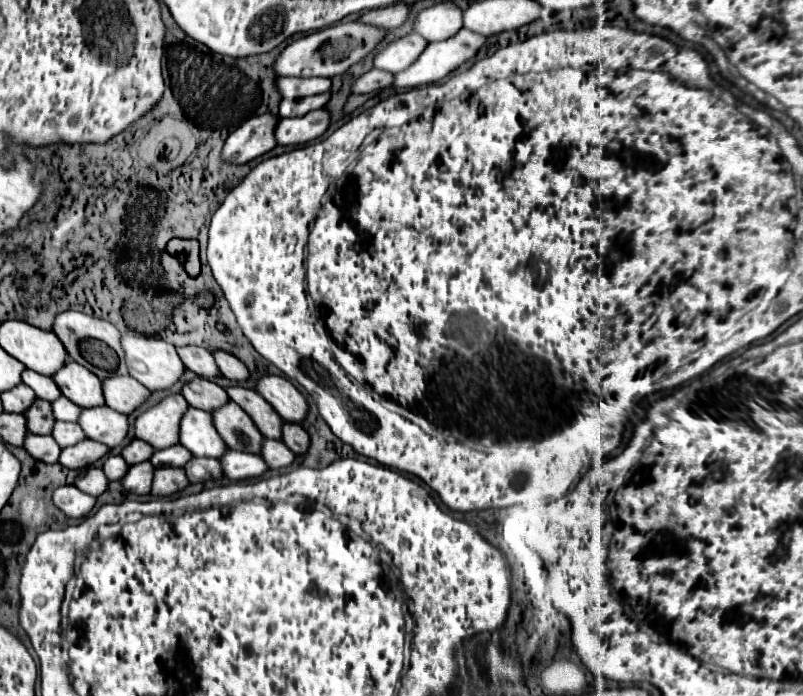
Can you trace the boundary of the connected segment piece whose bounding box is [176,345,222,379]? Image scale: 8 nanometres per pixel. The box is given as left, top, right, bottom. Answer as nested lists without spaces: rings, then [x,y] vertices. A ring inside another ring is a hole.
[[[190,345],[190,347],[180,347],[180,349],[176,349],[176,351],[178,351],[178,355],[182,357],[184,365],[186,365],[190,371],[194,371],[196,375],[206,377],[206,379],[222,377],[220,369],[218,369],[218,365],[216,365],[216,361],[214,361],[214,357],[212,357],[212,353],[210,353],[208,349]]]

